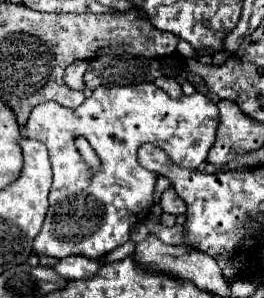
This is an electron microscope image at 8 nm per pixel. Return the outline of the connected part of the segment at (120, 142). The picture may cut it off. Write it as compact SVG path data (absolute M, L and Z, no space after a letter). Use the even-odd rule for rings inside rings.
M136 84L136 86L112 86L112 88L96 88L92 96L88 96L78 108L66 108L58 102L44 102L36 106L24 126L24 136L32 140L40 140L48 148L48 156L52 162L54 182L50 188L50 214L52 208L90 208L90 234L84 234L80 238L60 238L54 234L54 230L42 230L34 240L34 252L46 254L54 258L64 258L72 254L80 254L86 258L100 258L120 244L128 240L128 234L132 226L140 220L144 220L152 206L152 194L154 194L154 182L156 174L148 172L138 164L136 150L144 142L154 142L160 148L164 148L170 160L185 168L198 168L210 148L216 140L216 126L218 126L218 110L216 104L204 96L204 94L192 94L184 96L180 100L172 100L164 90L160 90L154 84ZM84 136L90 146L96 150L96 154L102 160L102 168L96 172L86 172L82 166L82 156L78 154L74 146L74 138Z

